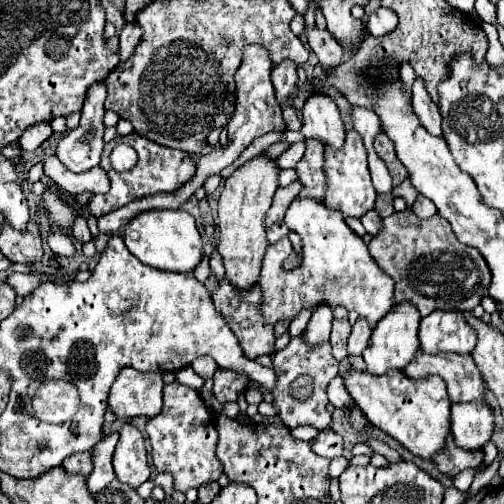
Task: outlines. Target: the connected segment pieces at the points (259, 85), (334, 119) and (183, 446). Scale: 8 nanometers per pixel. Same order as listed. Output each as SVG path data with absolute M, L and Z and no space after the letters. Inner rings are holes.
M246 45L244 47L244 59L242 59L242 65L238 67L236 71L236 111L232 113L226 129L228 129L228 145L226 147L220 147L208 155L202 155L202 159L198 161L196 165L196 175L192 181L188 181L188 185L182 185L176 193L158 193L158 195L152 195L152 197L144 197L140 201L132 201L112 213L106 213L98 219L98 231L100 233L110 233L110 231L118 231L122 229L130 217L134 217L136 213L142 213L144 209L178 209L182 203L186 203L190 199L190 195L204 185L206 177L210 173L220 173L224 167L232 165L240 153L250 145L250 141L254 137L260 137L264 133L270 133L270 131L284 131L286 129L286 123L282 119L282 109L280 109L280 103L276 101L276 93L274 93L274 87L272 87L272 81L270 81L270 71L272 71L272 59L270 59L270 53L264 45Z
M314 91L304 107L302 107L302 117L304 125L300 131L285 131L281 141L289 144L303 141L304 138L318 139L324 145L332 145L334 149L340 149L344 143L344 123L340 119L340 111L336 103ZM286 133L296 133L296 135L286 135Z
M178 381L166 385L164 387L164 407L156 417L152 417L148 421L146 431L148 431L150 445L152 445L152 461L160 473L168 471L174 475L174 489L178 489L178 491L188 491L190 487L198 489L200 485L204 485L208 481L216 481L222 475L222 463L216 457L218 433L214 427L214 417L208 413L202 397L192 387L186 387Z

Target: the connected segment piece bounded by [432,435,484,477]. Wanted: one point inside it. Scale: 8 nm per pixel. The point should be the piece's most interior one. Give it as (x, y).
(452, 459)

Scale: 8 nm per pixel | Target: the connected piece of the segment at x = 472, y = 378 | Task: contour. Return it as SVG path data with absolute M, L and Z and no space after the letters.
M418 351L412 363L404 369L410 379L424 379L428 375L438 375L448 385L450 401L472 401L484 399L482 377L478 367L474 365L472 355L456 355L456 353L438 353L428 355Z

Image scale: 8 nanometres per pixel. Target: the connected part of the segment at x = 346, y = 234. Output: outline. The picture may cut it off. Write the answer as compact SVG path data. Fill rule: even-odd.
M296 197L282 221L290 231L300 235L304 257L302 265L290 273L282 267L262 267L258 283L264 293L262 313L268 317L268 323L274 325L280 319L292 321L300 309L316 309L326 301L330 307L344 305L360 317L368 317L368 323L374 327L376 321L392 309L394 281L380 273L364 241L344 223L340 211L328 209L322 201L312 197Z

